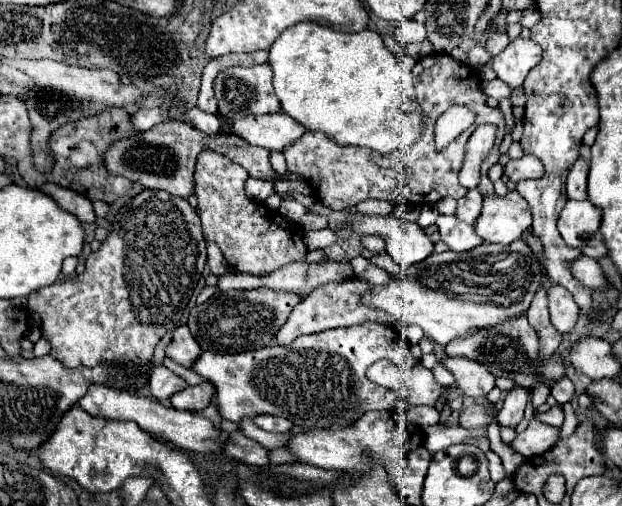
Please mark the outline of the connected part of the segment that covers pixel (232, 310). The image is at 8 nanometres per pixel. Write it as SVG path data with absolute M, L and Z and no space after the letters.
M267 287L251 291L223 291L213 295L189 313L189 329L203 351L211 353L243 353L273 343L277 331L287 321L291 309L303 297L291 291L269 291Z

